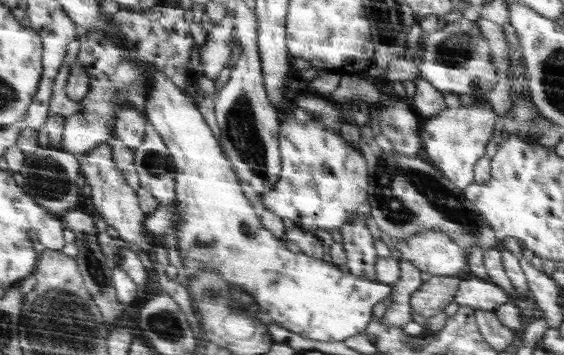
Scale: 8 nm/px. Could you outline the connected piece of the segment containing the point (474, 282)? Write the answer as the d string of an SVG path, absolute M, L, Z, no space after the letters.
M478 275L462 279L457 290L454 302L460 306L475 307L476 311L493 311L510 301L503 287Z

